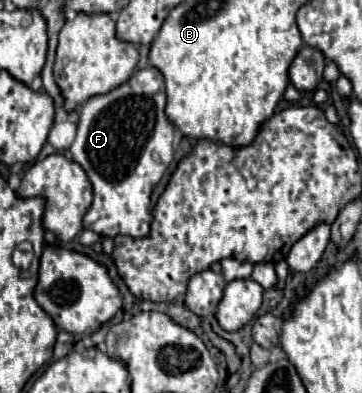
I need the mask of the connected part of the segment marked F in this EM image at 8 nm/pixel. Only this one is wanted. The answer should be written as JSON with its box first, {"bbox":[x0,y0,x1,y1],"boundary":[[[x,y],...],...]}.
{"bbox":[70,67,176,237],"boundary":[[[156,67],[134,71],[126,83],[104,95],[90,97],[82,105],[78,133],[70,151],[94,187],[94,203],[84,215],[84,229],[100,237],[146,237],[150,233],[150,195],[172,161],[176,137],[176,127],[168,121],[164,109],[166,87]]]}

